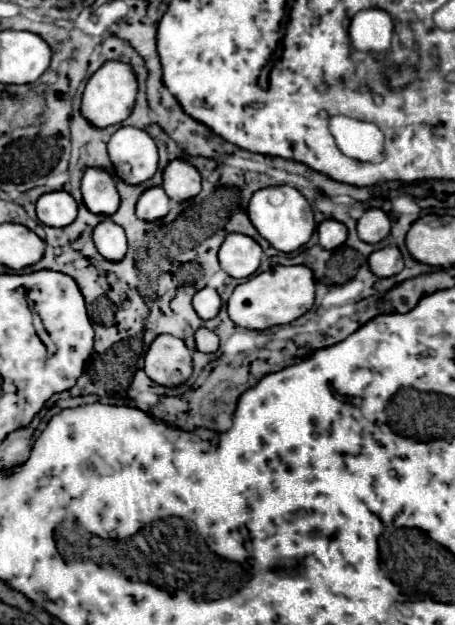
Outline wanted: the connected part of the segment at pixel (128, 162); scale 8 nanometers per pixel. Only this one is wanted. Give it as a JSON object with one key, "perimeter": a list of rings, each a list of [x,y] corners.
{"perimeter":[[[122,126],[108,142],[108,156],[124,184],[142,184],[158,170],[158,150],[154,140],[140,128]]]}

